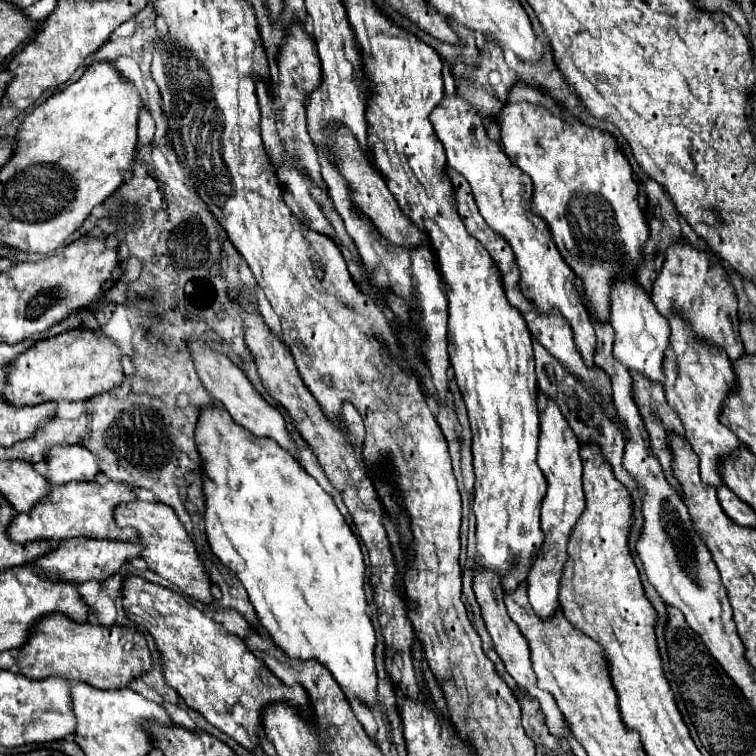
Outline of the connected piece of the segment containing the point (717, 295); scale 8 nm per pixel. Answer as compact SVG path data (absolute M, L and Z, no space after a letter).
M682 240L682 242L676 242L672 244L668 250L666 250L666 260L662 264L662 270L654 282L654 290L652 290L652 302L654 306L660 310L662 316L668 316L668 312L678 312L684 316L684 320L694 328L696 336L720 346L726 350L730 362L734 362L736 358L740 358L744 354L744 344L740 340L739 335L739 319L738 319L738 303L736 292L732 288L732 282L730 282L730 276L728 272L724 270L722 262L712 256L712 252L706 252L706 250L700 250L696 246L692 246L690 242Z

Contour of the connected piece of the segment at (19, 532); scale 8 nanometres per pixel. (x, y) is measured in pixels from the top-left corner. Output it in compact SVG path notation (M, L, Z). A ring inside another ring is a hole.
M68 482L64 486L52 486L48 498L38 502L28 514L16 514L12 518L12 524L8 526L8 538L12 542L32 542L32 540L66 540L74 536L84 538L106 538L116 542L128 542L138 540L136 530L132 528L118 528L114 522L114 508L120 502L132 500L132 486L124 486L118 482Z

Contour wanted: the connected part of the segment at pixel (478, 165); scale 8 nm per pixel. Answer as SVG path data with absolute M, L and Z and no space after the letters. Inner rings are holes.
M444 96L436 110L432 110L430 122L436 136L444 144L448 166L458 170L470 182L482 218L512 246L522 274L520 286L526 298L530 298L540 312L548 314L554 308L560 310L574 330L574 340L580 354L588 360L588 364L592 364L590 360L596 346L596 336L582 304L582 288L578 286L578 278L572 268L556 250L548 224L532 212L532 180L528 174L508 160L502 146L488 136L482 116L462 96Z

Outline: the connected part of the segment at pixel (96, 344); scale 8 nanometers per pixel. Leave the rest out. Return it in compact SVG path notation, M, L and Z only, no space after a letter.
M66 330L58 336L38 340L24 354L8 362L2 396L12 406L30 406L52 400L76 402L98 396L118 386L120 378L124 378L120 366L122 356L120 348L108 338L98 338L98 334L84 330Z

